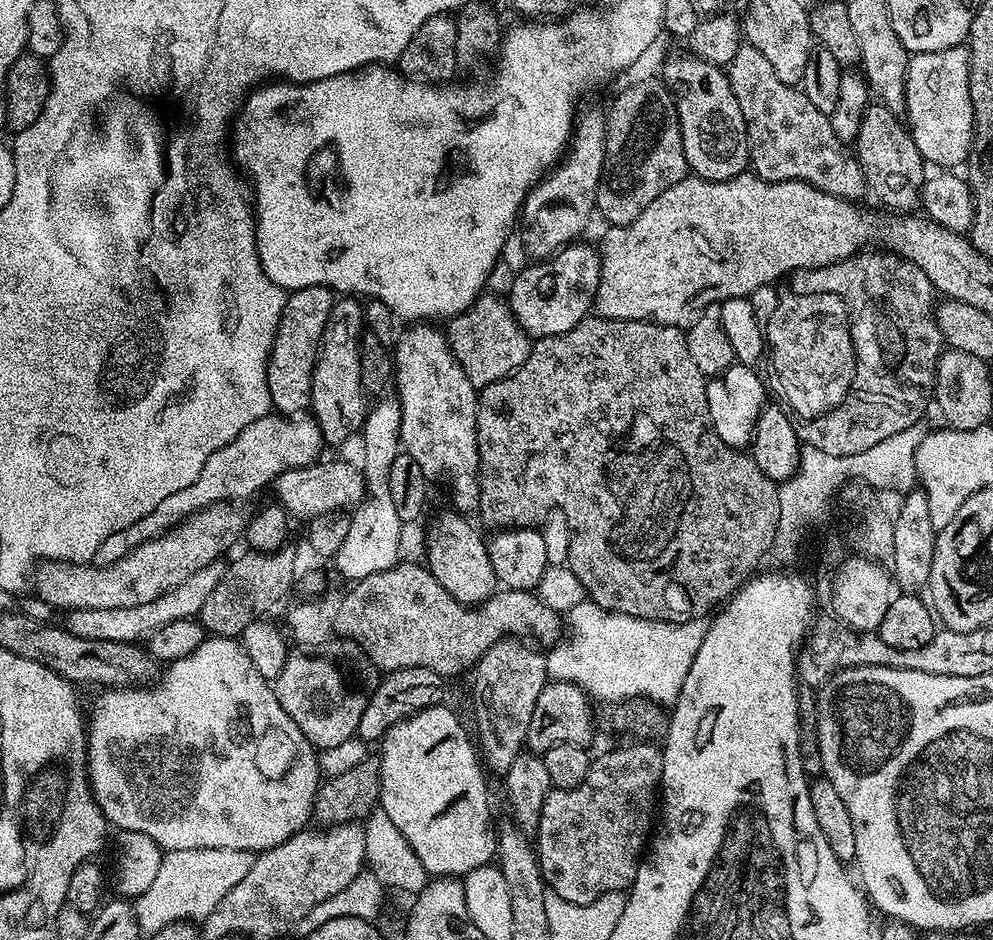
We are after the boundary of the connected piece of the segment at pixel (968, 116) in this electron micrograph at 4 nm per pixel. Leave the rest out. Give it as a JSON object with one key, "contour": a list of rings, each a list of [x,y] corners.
{"contour":[[[961,46],[937,52],[917,52],[909,59],[908,77],[904,79],[906,127],[912,133],[914,146],[918,146],[920,155],[929,165],[940,164],[936,166],[944,170],[956,166],[952,164],[963,165],[972,148],[973,121],[967,70],[967,47]]]}

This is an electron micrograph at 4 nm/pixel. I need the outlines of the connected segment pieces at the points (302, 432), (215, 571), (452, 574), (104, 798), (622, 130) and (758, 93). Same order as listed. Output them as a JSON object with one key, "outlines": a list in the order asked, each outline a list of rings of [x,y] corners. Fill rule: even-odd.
{"outlines":[[[[279,414],[263,416],[246,426],[246,430],[228,444],[228,452],[256,452],[256,464],[264,464],[264,481],[271,485],[277,476],[291,468],[307,468],[321,459],[320,448],[325,447],[324,435],[320,433],[315,419],[304,419]]],[[[217,562],[210,567],[204,568],[198,575],[193,576],[191,580],[182,582],[180,588],[173,592],[162,594],[154,602],[146,606],[137,608],[123,608],[115,612],[114,610],[82,610],[81,612],[73,611],[72,616],[66,621],[66,627],[69,632],[79,636],[91,635],[94,640],[117,640],[118,642],[140,642],[151,636],[154,630],[166,626],[166,622],[171,620],[187,620],[189,618],[199,617],[202,610],[202,602],[210,598],[214,590],[216,581],[224,576],[225,565]]],[[[447,510],[432,524],[428,532],[428,560],[426,567],[432,571],[434,578],[444,587],[458,602],[465,606],[483,604],[497,591],[498,581],[494,574],[494,566],[490,566],[488,546],[485,537],[480,537],[480,532],[471,524],[471,519],[465,518],[455,510]]],[[[231,636],[205,638],[202,646],[181,660],[171,661],[168,676],[161,675],[153,686],[142,688],[114,688],[101,691],[96,705],[86,720],[88,729],[88,782],[92,793],[108,820],[109,825],[125,832],[150,834],[161,849],[173,852],[193,852],[199,848],[225,848],[231,852],[259,854],[269,848],[285,844],[296,832],[305,831],[307,820],[313,819],[312,805],[316,803],[316,792],[322,783],[320,764],[316,761],[317,749],[298,730],[298,726],[282,710],[273,685],[264,679],[256,663],[248,656],[247,647]]],[[[644,80],[641,84],[632,84],[624,88],[612,100],[612,105],[606,108],[606,123],[608,130],[604,139],[604,174],[598,182],[596,191],[596,212],[604,215],[609,225],[619,226],[634,222],[658,194],[670,190],[685,176],[690,169],[686,162],[686,154],[682,150],[682,130],[678,122],[676,99],[667,84],[656,80]]],[[[741,43],[733,60],[726,65],[726,71],[734,90],[734,98],[738,98],[738,106],[742,106],[742,118],[748,124],[751,171],[771,184],[801,180],[820,192],[836,196],[836,148],[842,142],[834,134],[829,113],[812,105],[810,98],[806,98],[806,94],[799,87],[782,82],[782,78],[774,74],[774,66],[766,62],[766,58],[753,44]]]]}

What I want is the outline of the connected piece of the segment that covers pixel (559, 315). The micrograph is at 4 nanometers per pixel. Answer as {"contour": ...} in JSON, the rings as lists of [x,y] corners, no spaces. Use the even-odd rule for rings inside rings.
{"contour":[[[573,242],[567,248],[561,248],[555,256],[541,260],[539,262],[529,263],[529,268],[524,268],[512,280],[512,289],[506,293],[506,299],[509,306],[512,308],[512,313],[516,319],[517,324],[528,333],[529,337],[539,338],[542,336],[557,336],[563,332],[569,332],[574,326],[578,326],[578,322],[582,322],[593,311],[596,302],[596,291],[598,290],[598,282],[600,281],[600,253],[595,247],[592,248],[588,244],[580,244],[581,242]]]}

